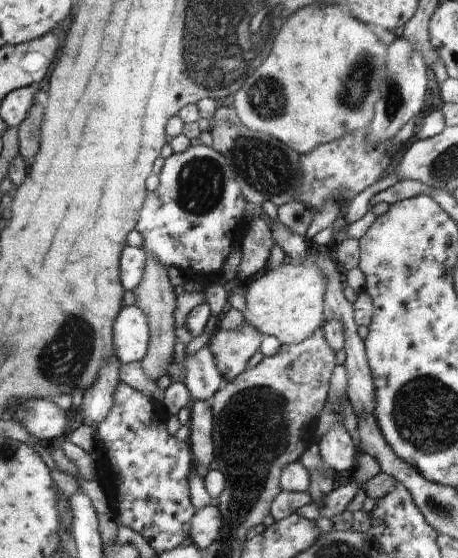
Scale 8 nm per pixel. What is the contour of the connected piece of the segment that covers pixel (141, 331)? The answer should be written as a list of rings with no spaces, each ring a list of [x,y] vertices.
[[[125,306],[116,317],[113,330],[114,355],[121,364],[140,362],[148,353],[148,316],[140,307]]]

